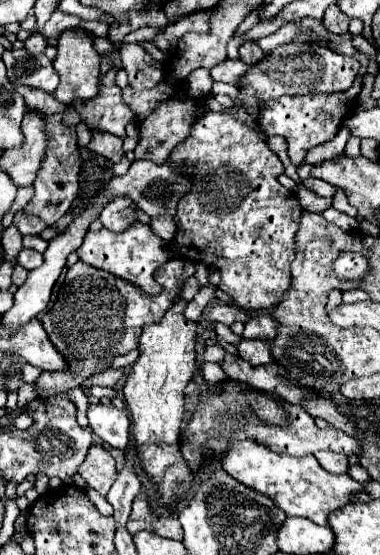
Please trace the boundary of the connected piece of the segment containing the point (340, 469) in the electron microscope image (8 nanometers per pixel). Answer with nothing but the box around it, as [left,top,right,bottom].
[315,451,349,473]

